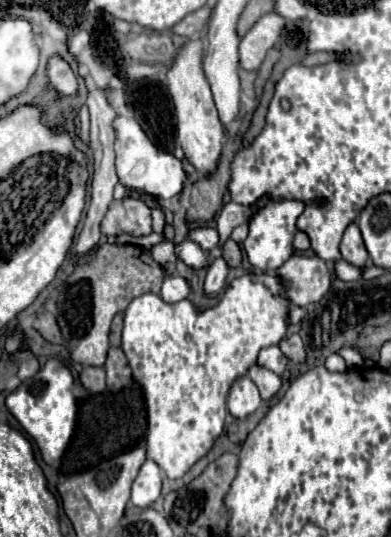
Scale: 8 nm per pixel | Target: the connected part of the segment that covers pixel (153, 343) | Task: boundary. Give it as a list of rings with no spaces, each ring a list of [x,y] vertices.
[[[246,274],[230,282],[222,298],[206,310],[198,310],[188,298],[166,304],[158,294],[142,294],[130,302],[124,316],[122,350],[130,362],[134,380],[142,386],[147,408],[147,458],[154,460],[168,478],[182,478],[204,458],[224,430],[226,400],[232,384],[256,364],[260,348],[278,344],[286,334],[288,302],[280,296],[284,284],[272,274]]]

